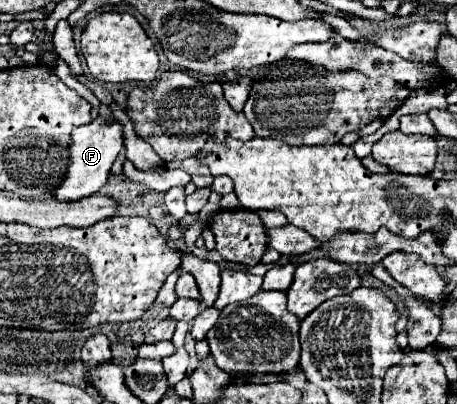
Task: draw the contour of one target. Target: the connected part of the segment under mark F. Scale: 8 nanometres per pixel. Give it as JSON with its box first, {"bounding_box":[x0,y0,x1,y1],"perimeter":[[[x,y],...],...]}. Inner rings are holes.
{"bounding_box":[54,116,124,202],"perimeter":[[[98,116],[96,120],[74,128],[72,144],[70,144],[70,166],[66,170],[64,182],[54,192],[54,198],[60,202],[74,202],[90,194],[96,194],[106,184],[110,168],[122,148],[124,148],[124,132],[118,120],[108,122],[108,120],[102,120],[102,116]]]}

